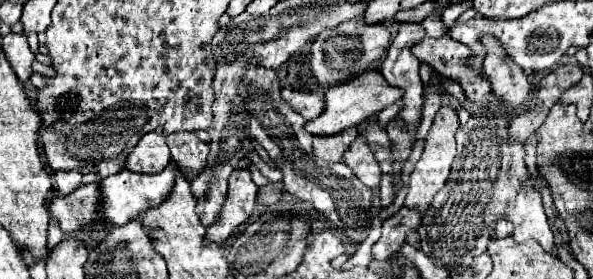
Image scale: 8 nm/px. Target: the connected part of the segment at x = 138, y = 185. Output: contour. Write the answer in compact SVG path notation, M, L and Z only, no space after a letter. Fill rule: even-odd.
M171 162L163 172L157 174L137 174L131 170L121 170L115 176L107 176L101 178L99 184L99 204L101 204L101 224L85 228L85 232L95 232L95 230L109 230L111 226L123 226L129 220L139 220L143 212L147 212L149 208L159 206L167 194L173 188L175 182L175 172L179 170L179 166L175 166L175 162Z

